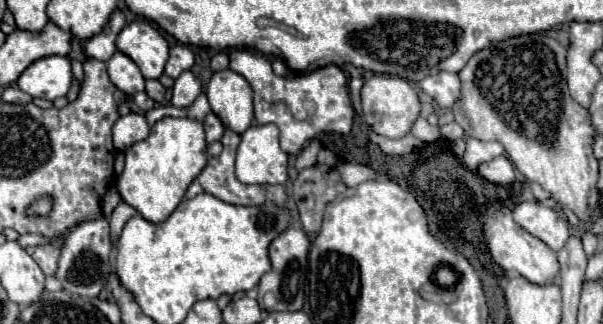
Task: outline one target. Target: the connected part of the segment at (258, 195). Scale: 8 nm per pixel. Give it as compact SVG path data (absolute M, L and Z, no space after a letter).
M226 130L224 136L222 136L222 144L224 144L224 150L220 156L214 156L208 160L206 168L198 174L198 178L190 184L188 192L186 192L186 198L194 198L202 192L208 192L216 198L220 198L222 202L228 202L228 204L240 204L240 206L262 206L266 200L272 200L276 206L284 208L286 206L286 190L284 186L248 186L248 184L242 184L236 176L234 176L234 156L236 156L236 148L240 144L240 134L232 132L232 130Z

